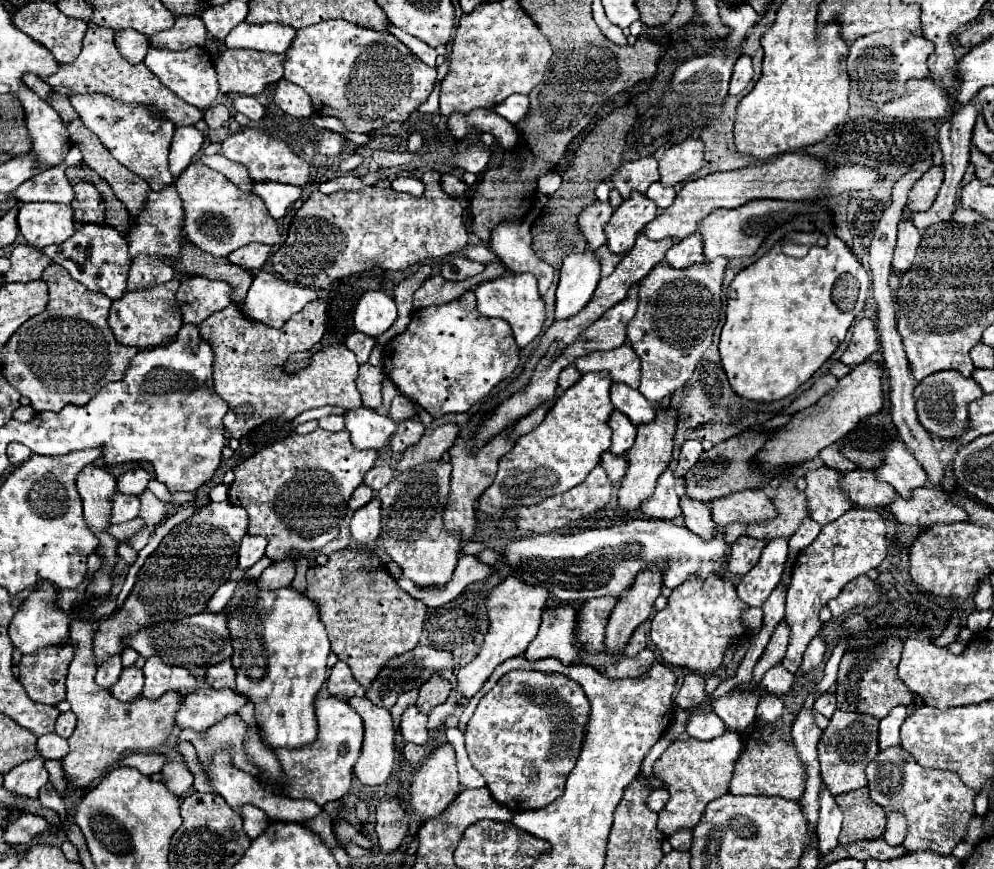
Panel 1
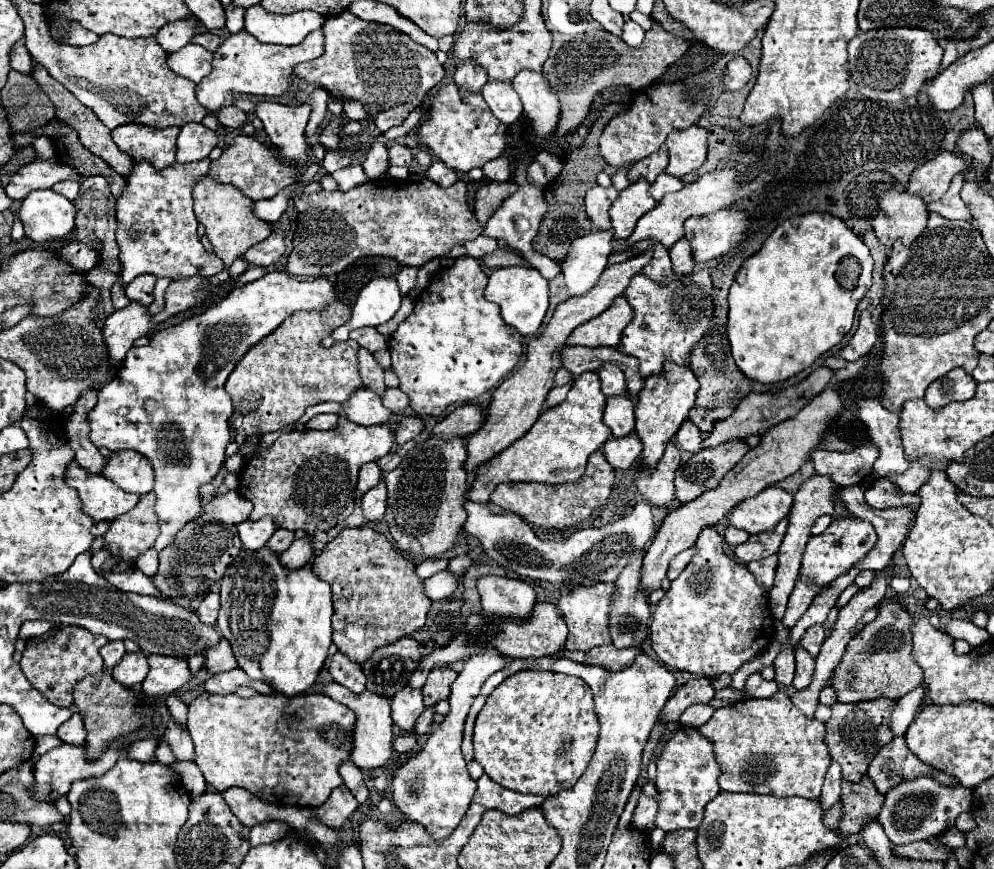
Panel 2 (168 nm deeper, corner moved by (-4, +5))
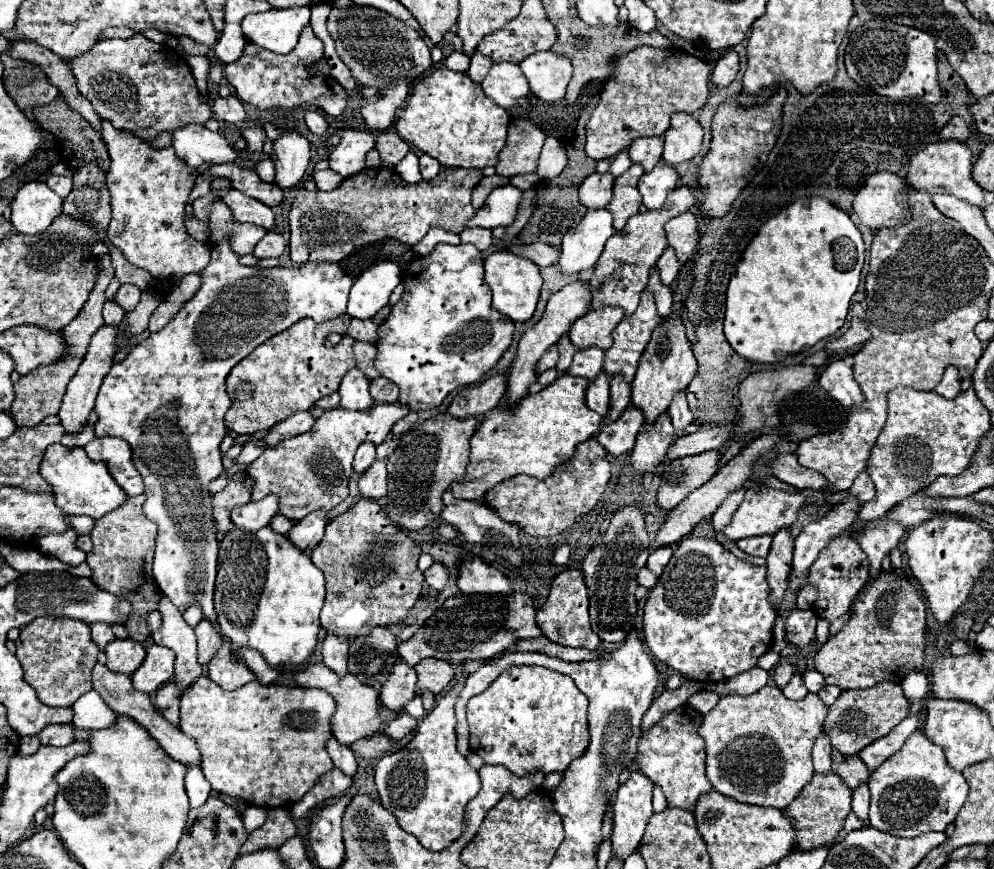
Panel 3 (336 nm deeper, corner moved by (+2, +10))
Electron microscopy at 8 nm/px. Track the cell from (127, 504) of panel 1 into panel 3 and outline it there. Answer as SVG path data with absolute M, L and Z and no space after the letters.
M52 444L46 448L44 460L40 464L42 478L54 488L56 504L66 514L84 514L94 520L102 518L104 514L116 510L124 504L128 498L126 492L114 482L114 478L108 474L106 464L92 462L84 448L66 448L62 444Z

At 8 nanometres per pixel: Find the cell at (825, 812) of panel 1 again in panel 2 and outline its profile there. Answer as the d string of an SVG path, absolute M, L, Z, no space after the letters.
M830 761L830 767L826 771L824 777L824 787L822 787L822 795L820 795L820 805L822 809L830 809L834 803L840 801L840 765L836 761Z

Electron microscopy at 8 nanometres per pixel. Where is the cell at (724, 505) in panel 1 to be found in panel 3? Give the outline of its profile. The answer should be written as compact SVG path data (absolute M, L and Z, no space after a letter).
M752 486L746 490L744 500L740 508L734 512L730 526L722 532L734 542L740 538L750 538L750 536L760 536L760 534L776 534L780 528L790 528L794 524L802 502L804 502L802 496L786 494L770 486Z

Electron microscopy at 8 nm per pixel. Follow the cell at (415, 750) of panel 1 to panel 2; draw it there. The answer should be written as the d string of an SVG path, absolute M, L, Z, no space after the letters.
M406 733L406 735L396 737L396 739L394 739L394 743L392 743L392 747L394 747L394 751L398 751L398 753L410 753L410 751L414 751L416 743L418 743L416 735Z

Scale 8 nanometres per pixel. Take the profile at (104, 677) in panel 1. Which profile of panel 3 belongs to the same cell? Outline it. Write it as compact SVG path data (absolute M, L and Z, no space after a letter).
M94 624L94 626L90 626L90 628L92 628L92 640L98 644L100 650L104 650L106 644L110 644L110 642L116 638L116 636L112 634L112 628L106 626L106 624Z

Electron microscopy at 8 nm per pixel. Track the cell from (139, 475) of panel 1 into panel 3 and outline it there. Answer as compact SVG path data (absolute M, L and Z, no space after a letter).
M94 438L84 446L86 454L94 462L104 462L110 476L122 486L128 496L144 492L144 480L132 464L132 450L126 440L118 438Z

